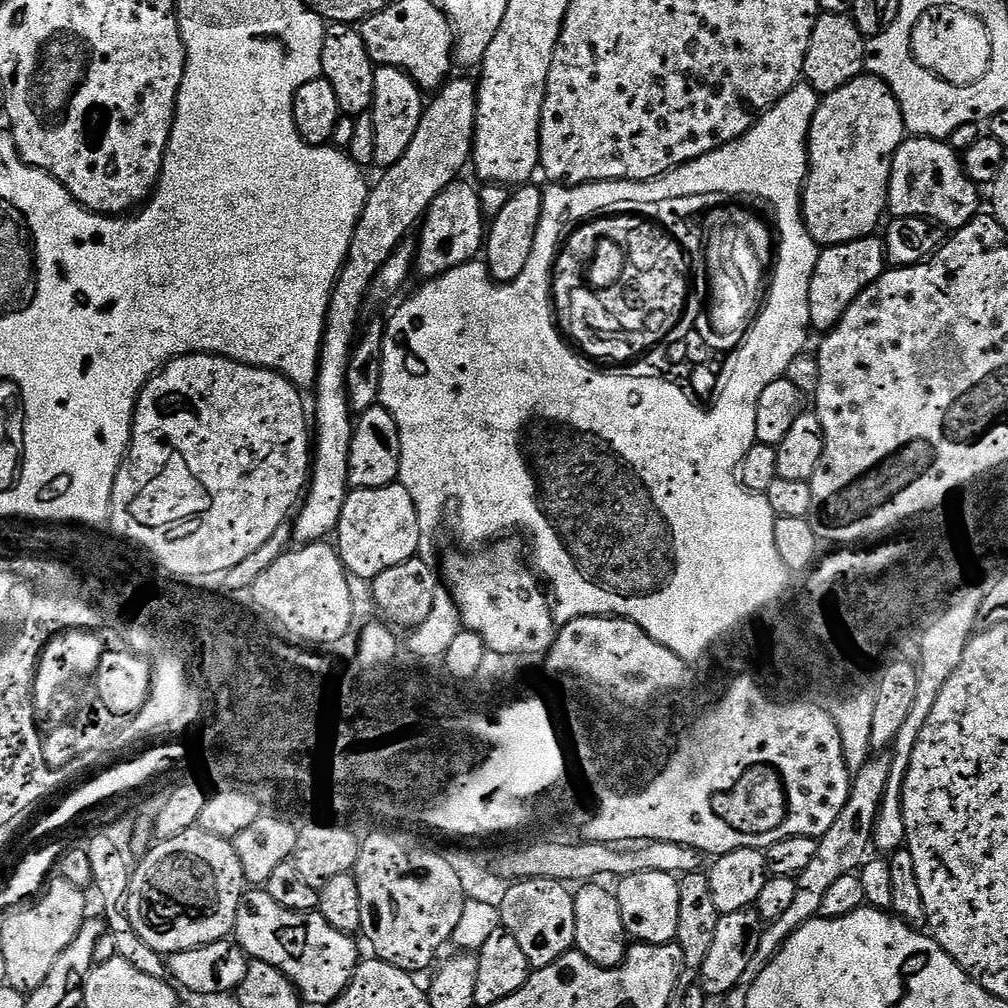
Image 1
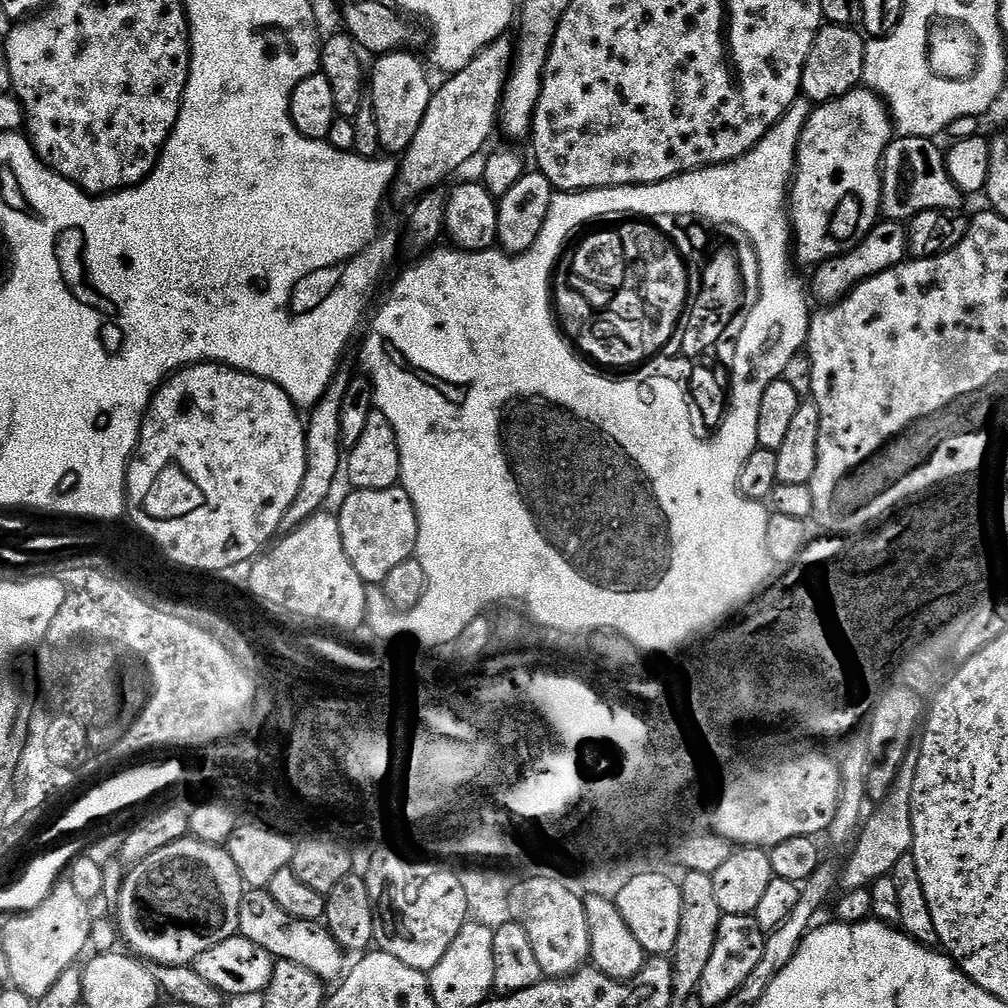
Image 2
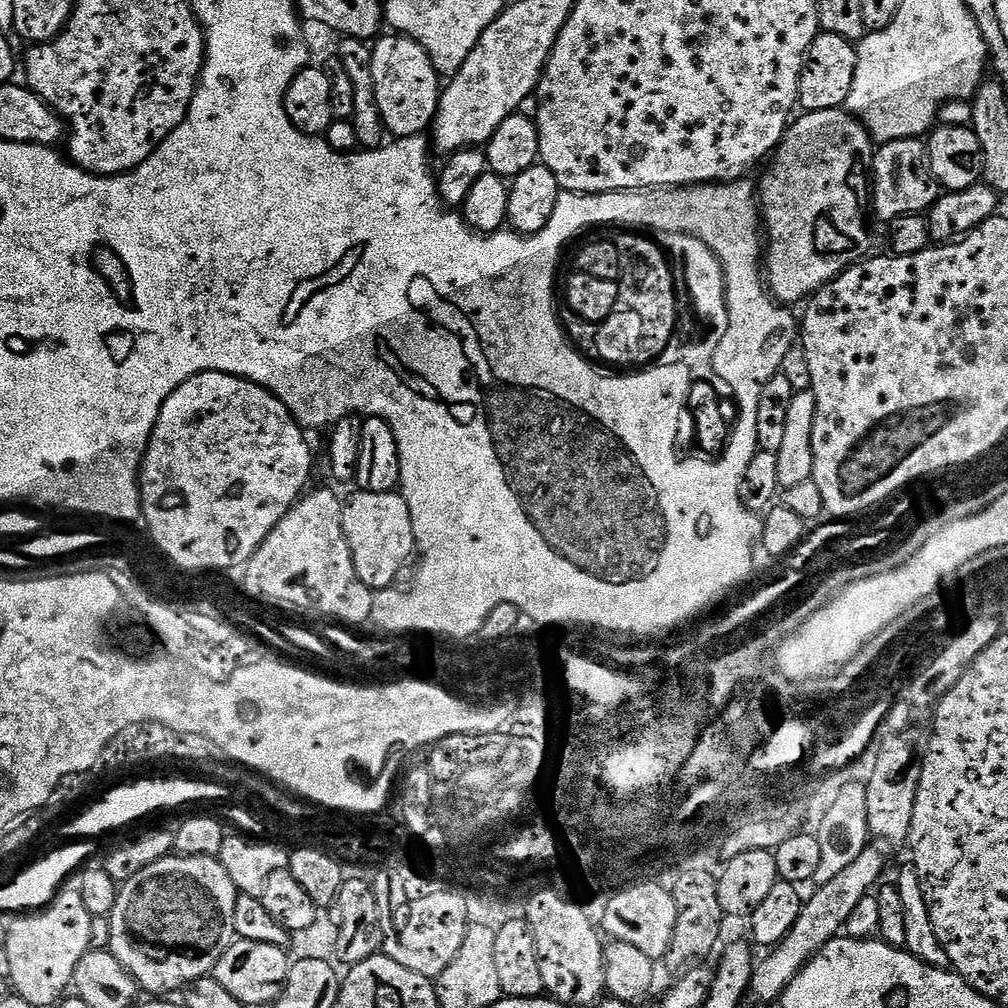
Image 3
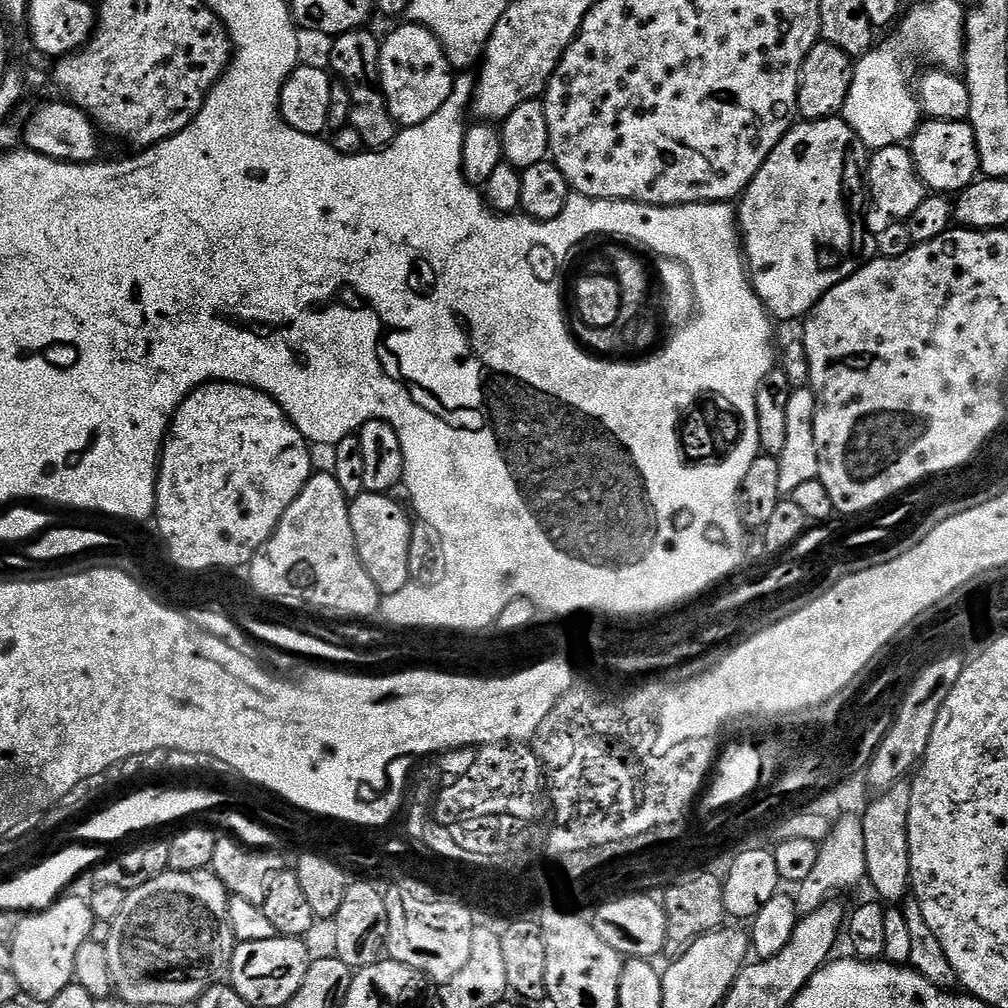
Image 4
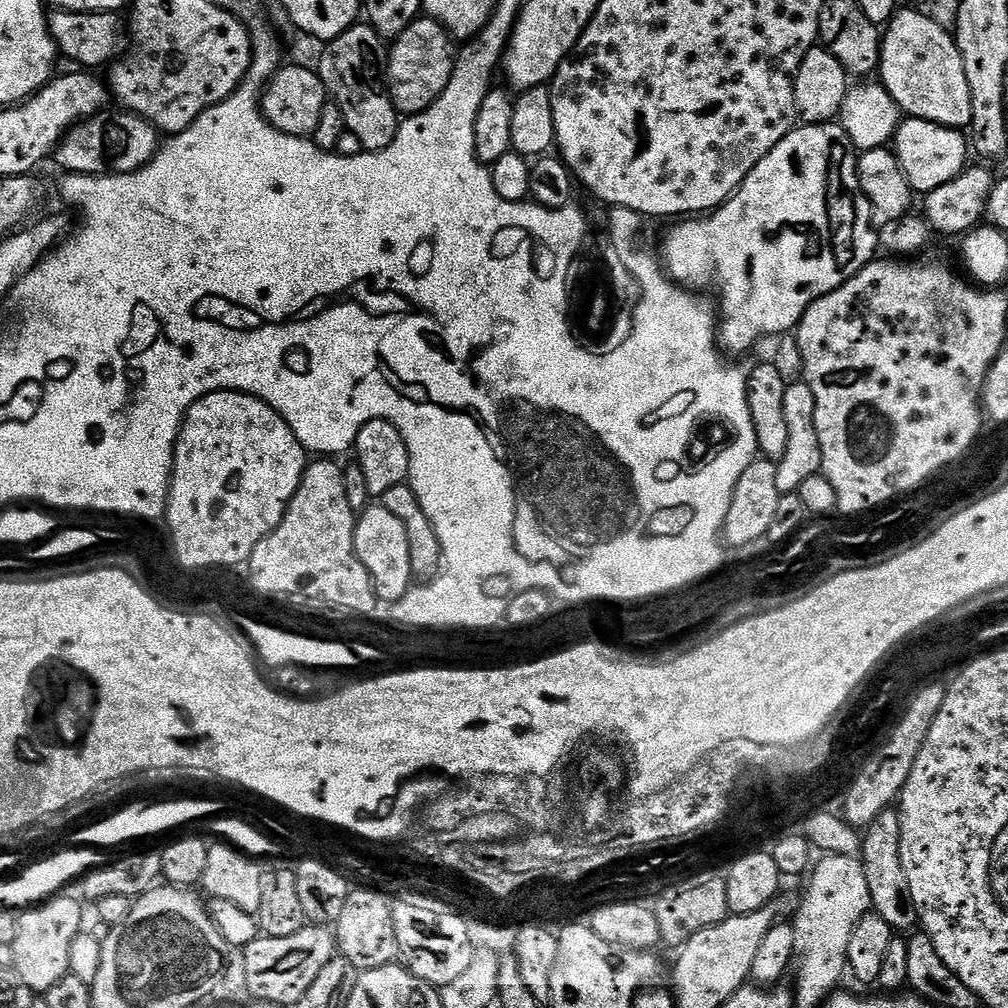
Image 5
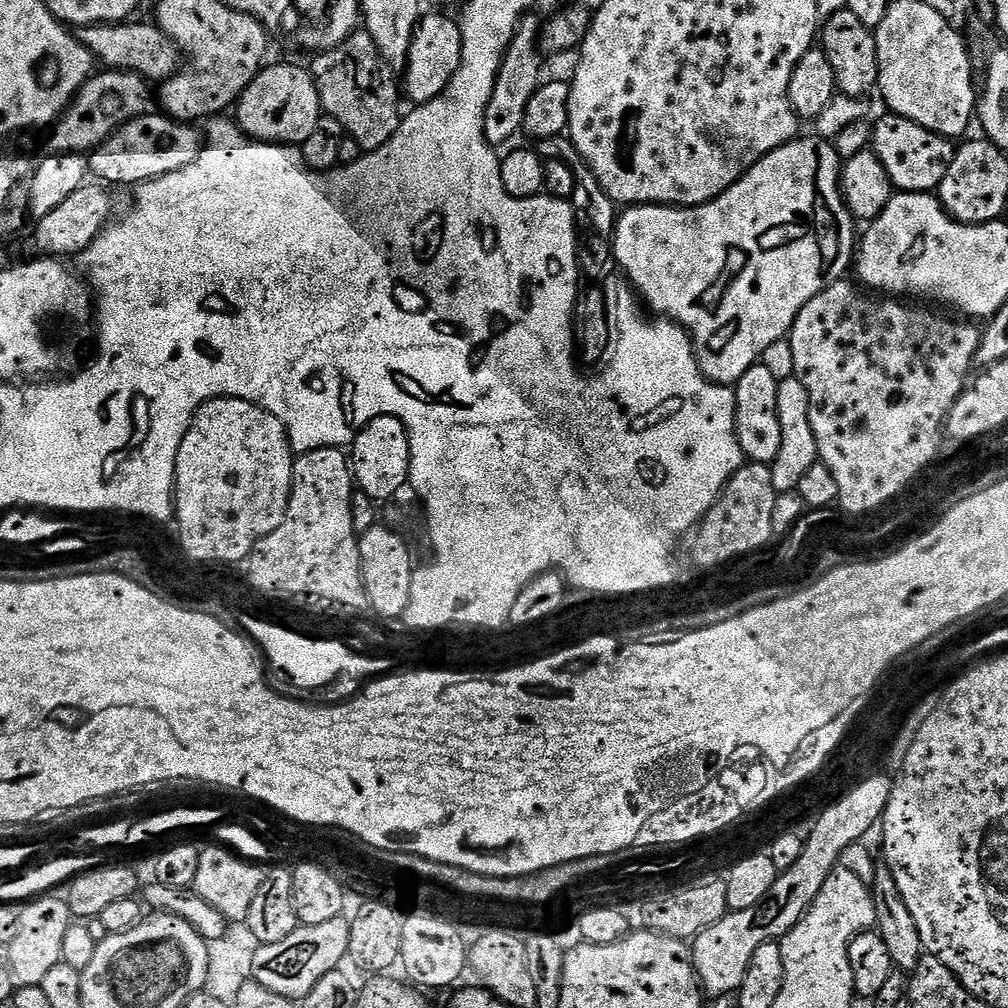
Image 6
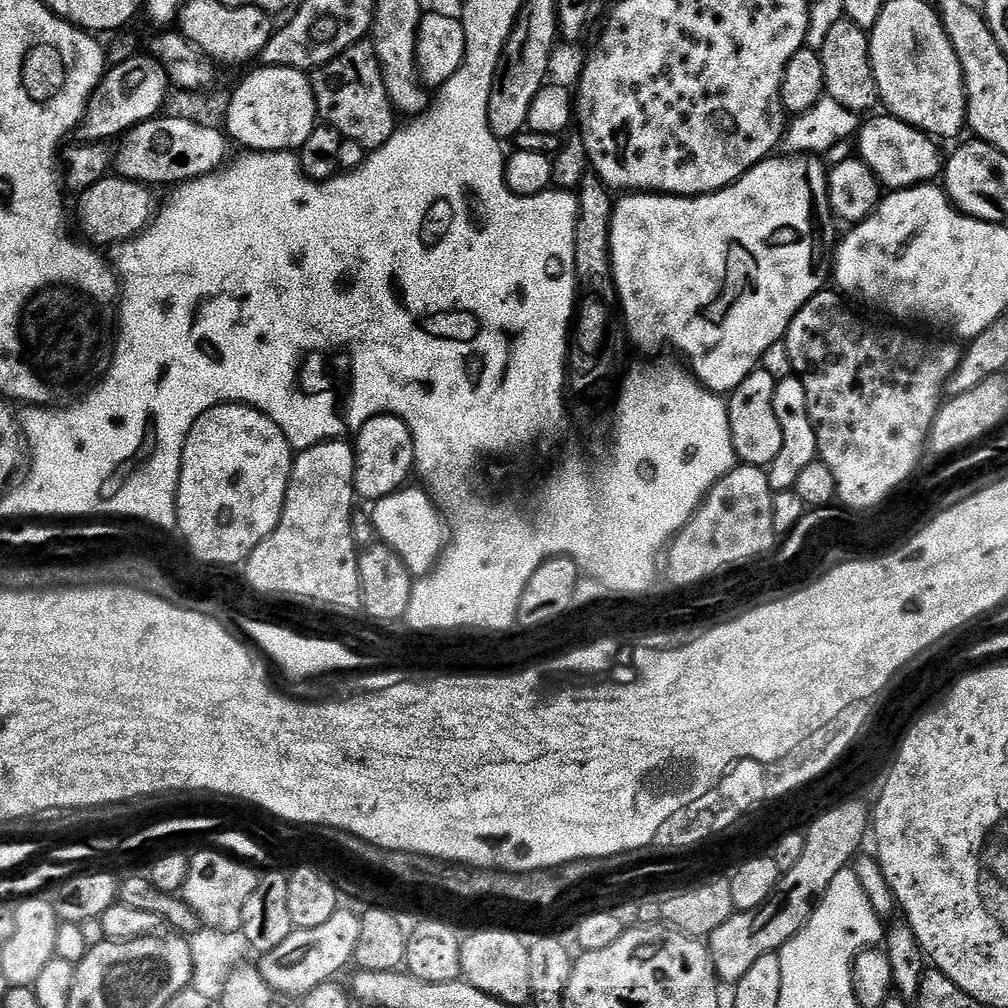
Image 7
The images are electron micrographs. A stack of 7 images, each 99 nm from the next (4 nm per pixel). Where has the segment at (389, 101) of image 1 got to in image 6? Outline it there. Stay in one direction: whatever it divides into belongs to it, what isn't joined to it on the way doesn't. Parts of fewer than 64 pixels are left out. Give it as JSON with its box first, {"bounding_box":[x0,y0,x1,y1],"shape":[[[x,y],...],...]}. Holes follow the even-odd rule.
{"bounding_box":[402,12,462,105],"shape":[[[440,12],[421,15],[420,23],[410,46],[408,65],[402,73],[402,92],[405,97],[412,99],[413,105],[425,104],[442,94],[454,78],[462,58],[462,34],[459,23],[455,19],[443,16]]]}

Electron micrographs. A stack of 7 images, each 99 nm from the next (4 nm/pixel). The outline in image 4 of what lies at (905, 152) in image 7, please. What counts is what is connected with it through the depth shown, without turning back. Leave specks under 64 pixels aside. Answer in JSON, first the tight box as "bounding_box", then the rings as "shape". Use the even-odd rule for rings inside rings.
{"bounding_box":[910,119,981,194],"shape":[[[925,119],[910,141],[912,161],[925,189],[936,194],[959,194],[981,175],[978,142],[972,125],[963,120]]]}

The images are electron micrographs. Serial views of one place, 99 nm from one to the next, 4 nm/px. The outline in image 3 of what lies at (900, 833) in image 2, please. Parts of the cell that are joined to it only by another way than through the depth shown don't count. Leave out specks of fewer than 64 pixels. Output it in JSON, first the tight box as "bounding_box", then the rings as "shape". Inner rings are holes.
{"bounding_box":[751,846,884,1006],"shape":[[[869,846],[858,854],[858,858],[842,874],[835,878],[830,878],[830,882],[819,885],[816,893],[805,899],[804,908],[798,914],[798,922],[786,934],[786,938],[781,944],[767,953],[764,961],[757,963],[752,970],[751,995],[757,996],[764,1003],[764,1006],[771,1005],[773,1000],[784,993],[786,986],[790,984],[806,967],[808,963],[816,957],[822,946],[829,944],[831,940],[843,933],[846,926],[846,918],[854,911],[854,906],[862,902],[881,883],[880,875],[884,872],[884,856],[879,852],[881,849],[876,846]]]}

